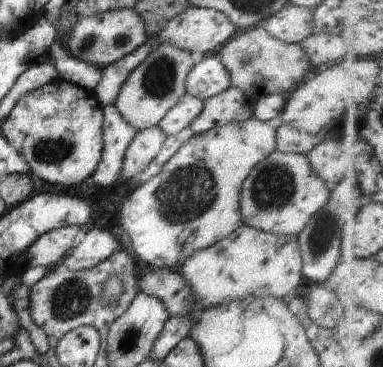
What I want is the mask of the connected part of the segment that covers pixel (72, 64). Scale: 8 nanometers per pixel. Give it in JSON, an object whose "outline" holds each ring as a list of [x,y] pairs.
{"outline":[[[57,38],[49,47],[49,52],[55,61],[55,69],[57,69],[60,78],[88,91],[92,91],[100,83],[102,68],[73,57],[61,46]]]}

